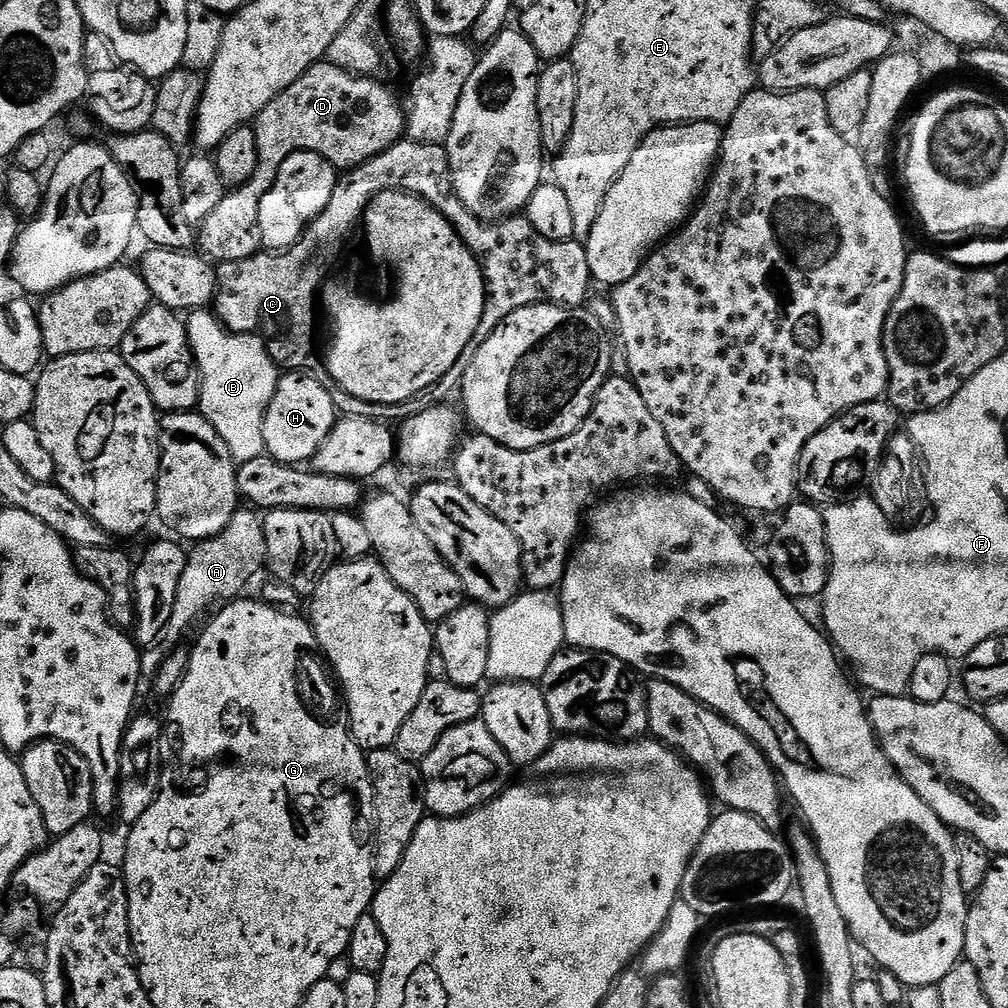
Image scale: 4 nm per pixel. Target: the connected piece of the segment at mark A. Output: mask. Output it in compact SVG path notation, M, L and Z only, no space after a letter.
M252 508L237 509L222 534L201 540L193 548L189 551L186 568L178 582L171 620L162 628L162 634L141 653L140 669L143 675L154 676L158 673L169 653L181 645L179 643L192 623L216 602L228 602L239 597L246 582L260 568L263 569L268 553L263 517Z

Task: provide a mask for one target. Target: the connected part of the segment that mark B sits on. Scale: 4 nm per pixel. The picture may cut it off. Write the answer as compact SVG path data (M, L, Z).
M208 310L187 313L186 323L188 342L200 369L200 415L222 434L222 442L230 446L237 465L265 455L263 419L282 377L281 369L268 353L267 343L259 336L229 332Z

